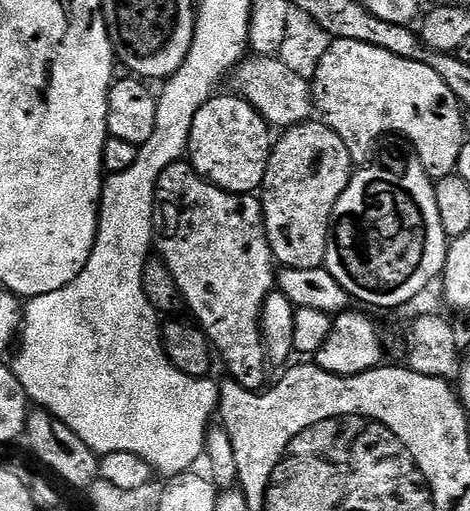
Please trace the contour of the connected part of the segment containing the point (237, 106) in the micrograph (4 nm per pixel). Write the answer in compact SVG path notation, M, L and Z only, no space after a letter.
M235 93L230 94L220 94L211 99L197 113L197 117L193 117L193 129L189 137L187 155L196 173L214 187L220 187L222 191L231 191L234 195L250 195L258 192L263 186L267 162L271 160L273 131L265 120L248 105L246 99Z

